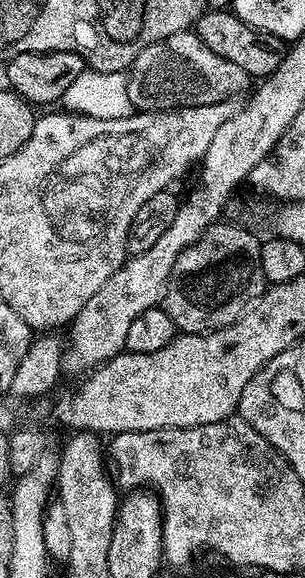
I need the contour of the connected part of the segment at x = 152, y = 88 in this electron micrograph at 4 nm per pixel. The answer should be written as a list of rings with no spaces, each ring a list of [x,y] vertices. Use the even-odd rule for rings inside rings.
[[[194,30],[178,31],[173,37],[165,37],[153,45],[149,45],[131,62],[127,77],[127,101],[136,112],[140,111],[176,111],[186,107],[201,105],[217,105],[234,100],[234,95],[243,91],[243,86],[249,83],[249,76],[233,61],[225,61],[225,57],[217,57],[205,41],[201,41]]]

